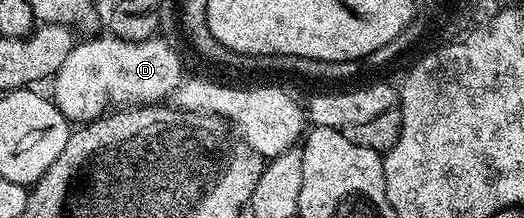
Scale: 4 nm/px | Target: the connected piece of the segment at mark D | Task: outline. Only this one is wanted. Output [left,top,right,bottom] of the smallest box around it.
[53,37,184,116]

